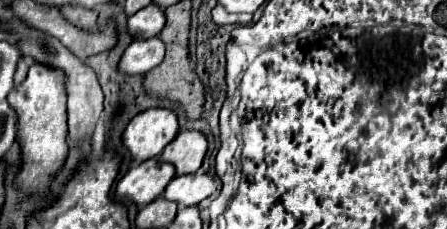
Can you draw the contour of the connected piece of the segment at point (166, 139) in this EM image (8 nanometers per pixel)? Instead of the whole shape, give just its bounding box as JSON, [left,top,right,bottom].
[123,109,179,161]

